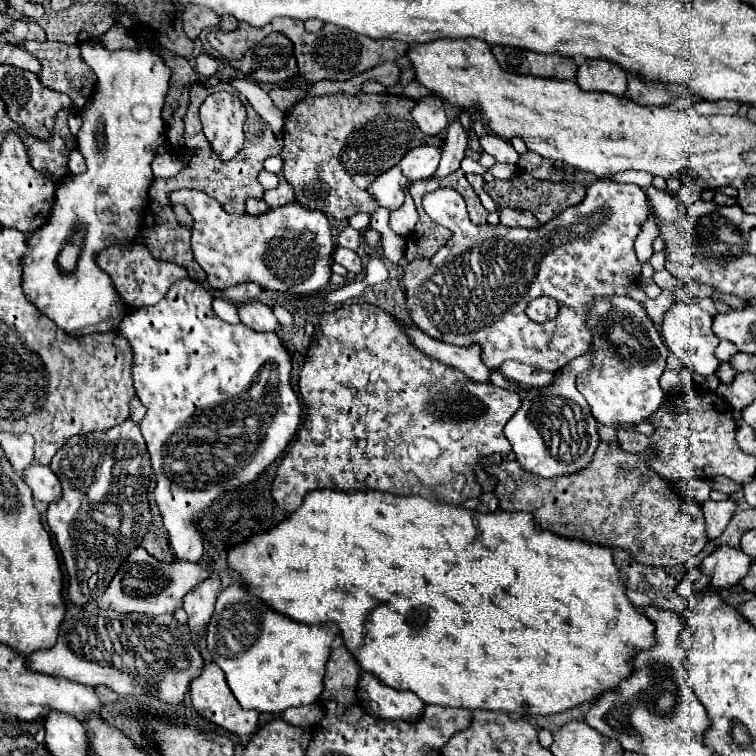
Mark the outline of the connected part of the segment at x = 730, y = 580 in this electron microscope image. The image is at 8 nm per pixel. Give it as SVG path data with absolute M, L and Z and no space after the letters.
M719 547L711 555L707 555L701 563L701 569L711 575L711 585L717 589L731 587L747 575L753 559L747 559L743 551L733 547Z

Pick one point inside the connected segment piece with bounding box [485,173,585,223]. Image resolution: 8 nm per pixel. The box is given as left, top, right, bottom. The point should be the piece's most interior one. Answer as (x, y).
(545, 200)

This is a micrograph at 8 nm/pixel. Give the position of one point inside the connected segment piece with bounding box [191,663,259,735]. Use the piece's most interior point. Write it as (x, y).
(209, 694)

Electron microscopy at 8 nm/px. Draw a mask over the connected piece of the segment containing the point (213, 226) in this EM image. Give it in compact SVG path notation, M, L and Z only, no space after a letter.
M179 189L169 195L171 203L183 203L191 213L193 225L193 255L201 269L207 273L207 281L215 289L227 289L239 283L257 281L263 289L277 289L287 291L297 297L307 297L329 283L331 277L331 253L333 253L333 239L329 221L321 211L309 211L299 203L289 203L277 209L267 211L265 215L229 215L223 207L207 197L203 191L197 189Z

